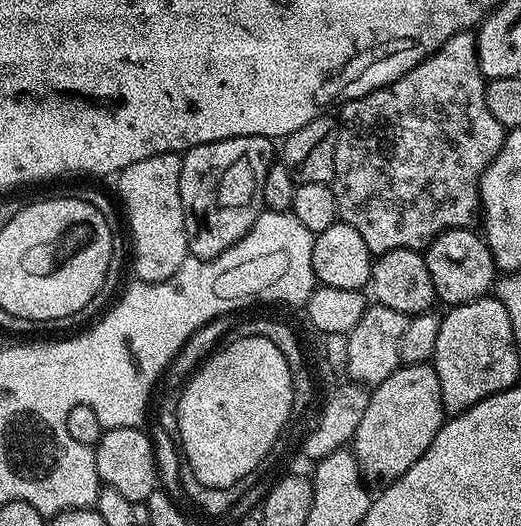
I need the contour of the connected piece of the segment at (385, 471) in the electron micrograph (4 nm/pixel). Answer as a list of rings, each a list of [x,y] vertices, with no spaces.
[[[432,363],[407,364],[397,368],[382,384],[369,393],[367,411],[359,422],[351,441],[351,451],[366,485],[388,486],[401,475],[435,442],[442,424],[447,419],[443,398],[439,390],[439,374]]]

